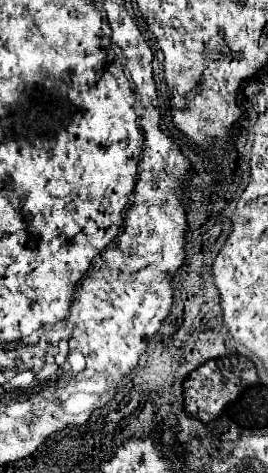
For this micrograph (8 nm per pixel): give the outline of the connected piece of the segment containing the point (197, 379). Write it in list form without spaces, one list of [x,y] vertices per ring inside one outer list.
[[[208,360],[190,372],[182,388],[186,414],[200,422],[214,420],[224,410],[228,400],[236,400],[240,394],[240,386],[228,382],[220,374],[216,360]]]

